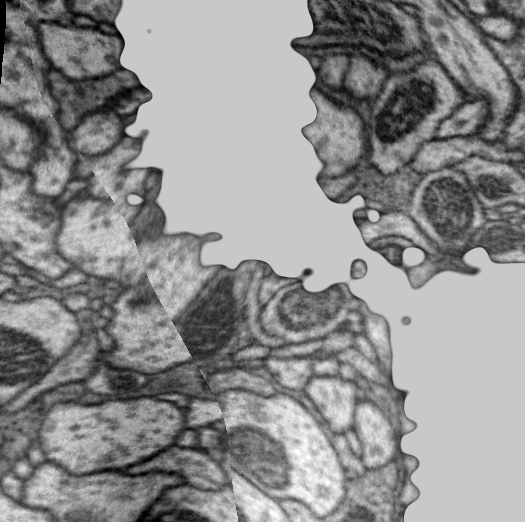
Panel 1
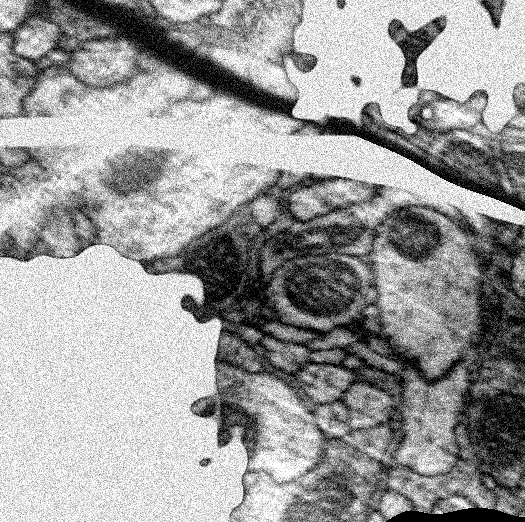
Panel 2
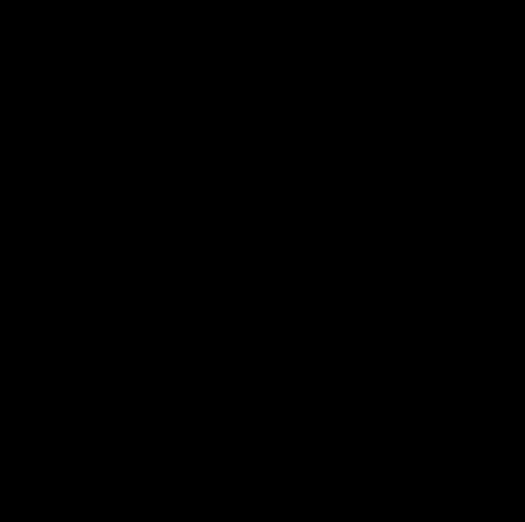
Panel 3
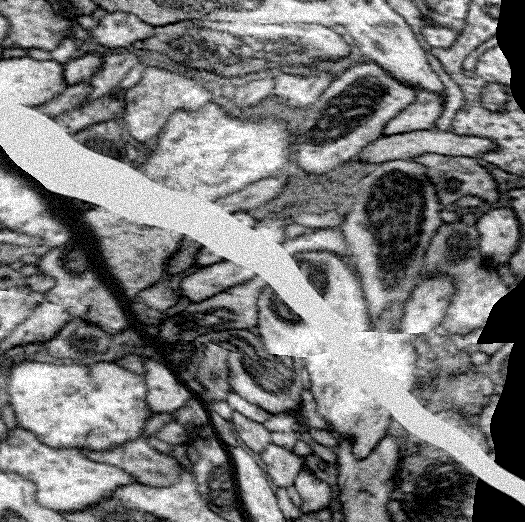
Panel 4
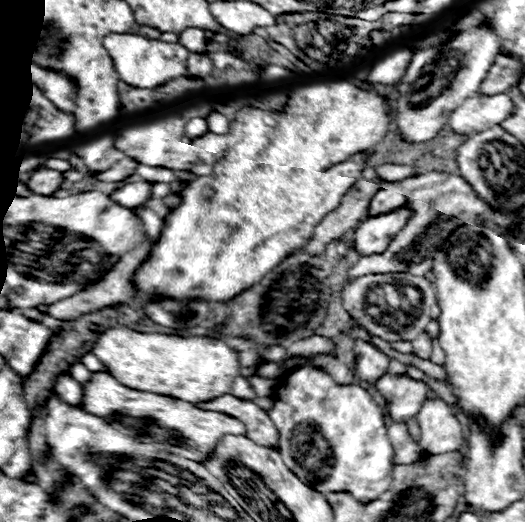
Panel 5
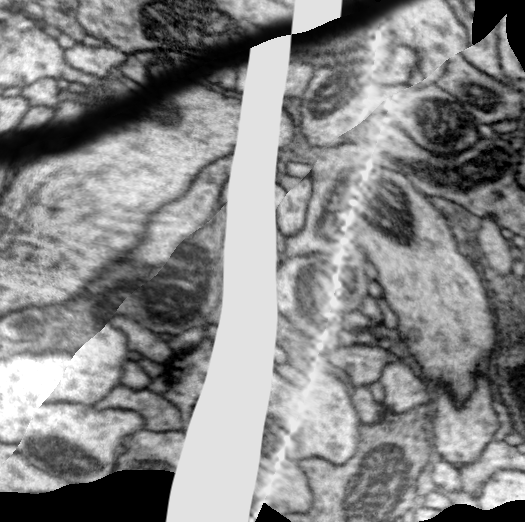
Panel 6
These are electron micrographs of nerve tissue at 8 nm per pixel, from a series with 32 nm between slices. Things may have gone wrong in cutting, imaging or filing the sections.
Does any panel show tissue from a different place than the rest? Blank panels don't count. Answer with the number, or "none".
none

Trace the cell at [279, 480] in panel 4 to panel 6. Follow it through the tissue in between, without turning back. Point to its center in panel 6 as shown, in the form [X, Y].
[365, 365]

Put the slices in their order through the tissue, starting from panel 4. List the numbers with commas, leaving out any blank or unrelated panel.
4, 2, 1, 5, 6

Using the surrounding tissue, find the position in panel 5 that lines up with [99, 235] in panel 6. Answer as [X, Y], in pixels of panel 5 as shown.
[285, 231]

